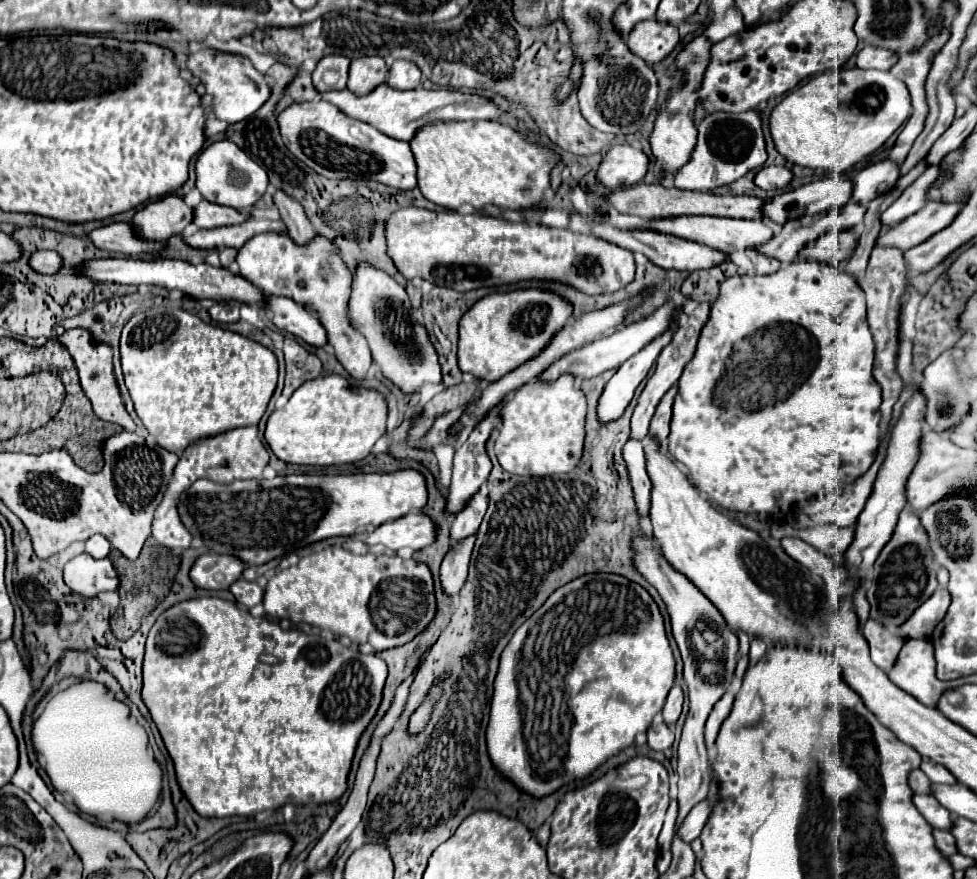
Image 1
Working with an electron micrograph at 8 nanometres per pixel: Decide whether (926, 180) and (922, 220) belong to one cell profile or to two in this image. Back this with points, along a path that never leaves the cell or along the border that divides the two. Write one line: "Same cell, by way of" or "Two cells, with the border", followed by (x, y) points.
Two cells, with the border (883, 229), (898, 225), (907, 217), (913, 216), (926, 205), (928, 200)

